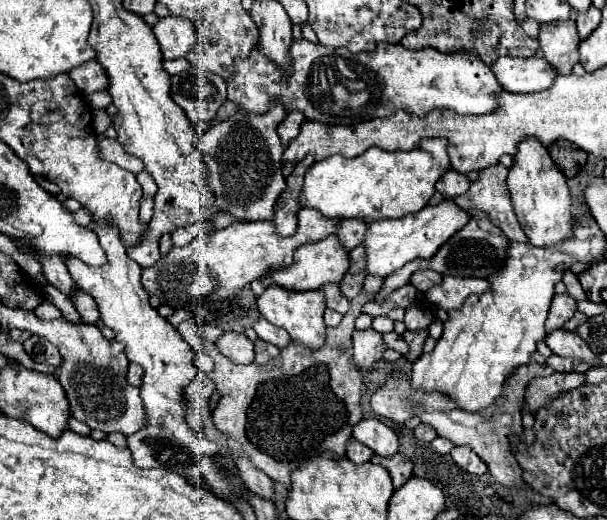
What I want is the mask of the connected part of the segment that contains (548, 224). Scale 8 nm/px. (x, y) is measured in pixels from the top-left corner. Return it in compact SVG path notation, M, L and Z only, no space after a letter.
M525 138L517 146L513 166L509 168L507 186L521 228L533 246L551 246L571 236L571 196L565 176L557 170L547 148L537 138Z

